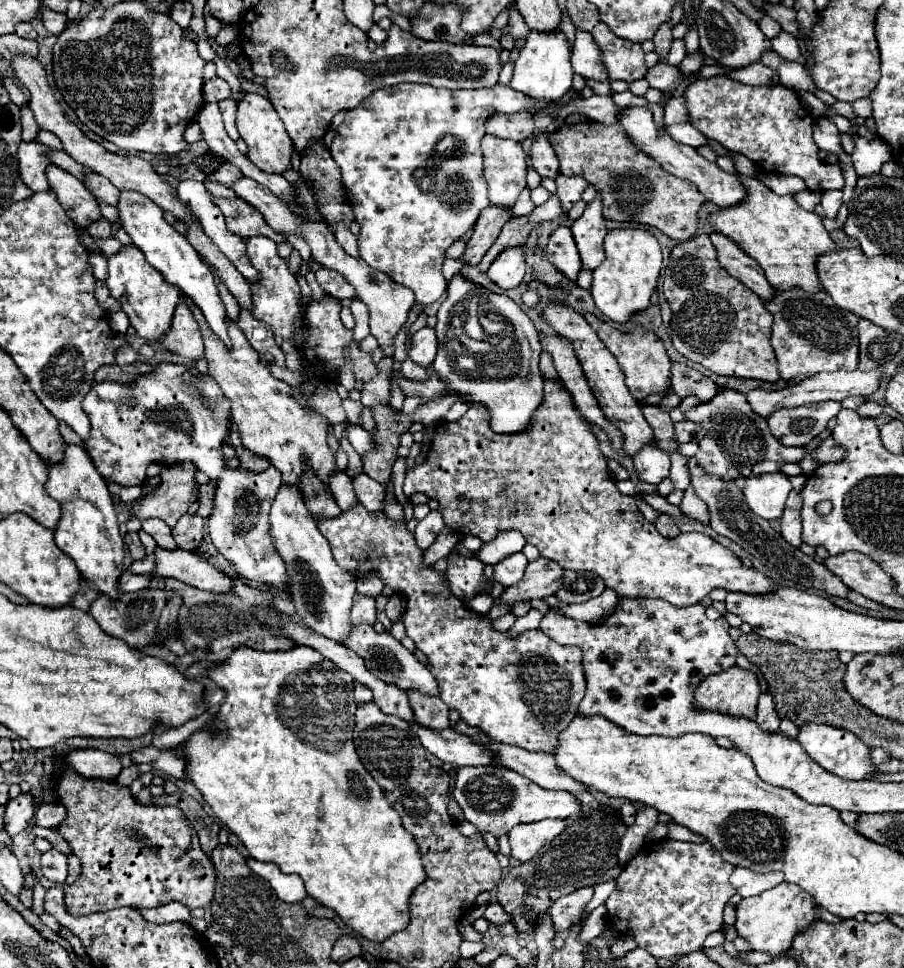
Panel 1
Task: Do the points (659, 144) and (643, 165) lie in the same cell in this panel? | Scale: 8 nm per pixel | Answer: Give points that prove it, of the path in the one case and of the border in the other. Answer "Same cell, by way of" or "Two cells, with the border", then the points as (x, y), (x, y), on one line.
Two cells, with the border (619, 123), (626, 130), (627, 136), (634, 142), (634, 145), (637, 145), (645, 154), (653, 157), (667, 172), (679, 178), (690, 180), (697, 186)

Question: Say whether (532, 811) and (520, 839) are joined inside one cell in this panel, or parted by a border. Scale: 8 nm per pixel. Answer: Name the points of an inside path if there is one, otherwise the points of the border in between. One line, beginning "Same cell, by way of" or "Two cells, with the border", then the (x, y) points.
Two cells, with the border (508, 835), (508, 833), (510, 833), (510, 831), (514, 829), (515, 826), (518, 825), (532, 824), (546, 819), (567, 820)

